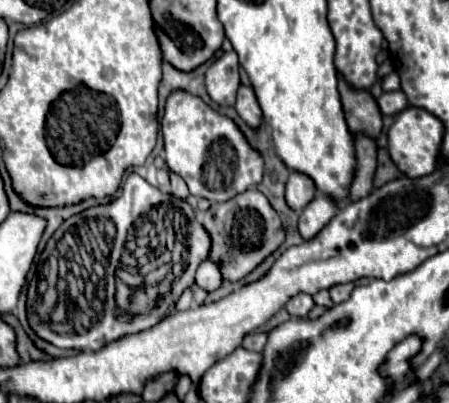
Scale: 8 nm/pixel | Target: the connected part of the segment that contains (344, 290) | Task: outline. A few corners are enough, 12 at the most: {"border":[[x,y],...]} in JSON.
{"border":[[367,279],[333,285],[329,289],[335,305],[347,301],[351,291],[365,285]]}

